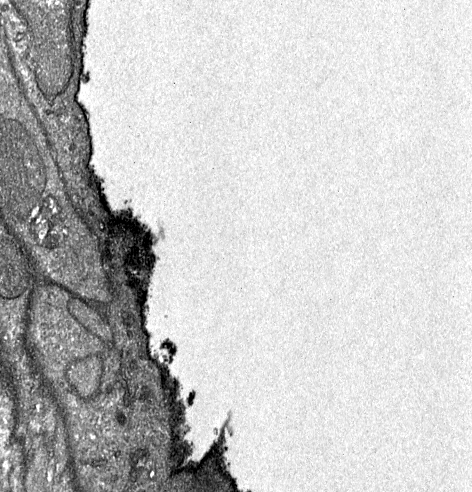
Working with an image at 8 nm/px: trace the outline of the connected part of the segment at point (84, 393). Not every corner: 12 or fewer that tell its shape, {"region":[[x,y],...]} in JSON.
{"region":[[97,356],[73,362],[66,378],[82,399],[98,391],[102,362]]}

